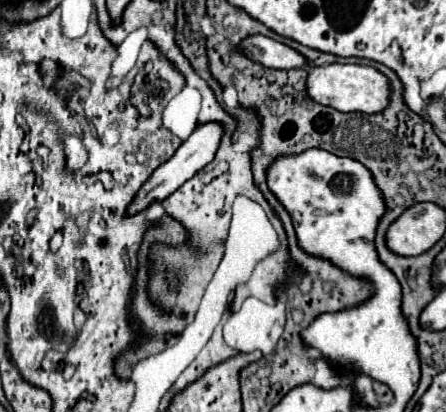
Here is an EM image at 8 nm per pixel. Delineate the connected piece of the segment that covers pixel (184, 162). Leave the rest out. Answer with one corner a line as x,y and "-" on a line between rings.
205,122
203,126
197,126
193,130
193,134
177,148
177,152
165,162
161,164
153,176
141,186
141,190
135,196
135,202
129,206
127,214
135,214
143,208
147,208
151,202
161,202
163,198
167,198
171,192
175,192
183,182
187,182
189,178
193,178
203,166
207,166
213,158
215,158
215,150
219,148
219,138
223,138
223,126
219,126
219,122

